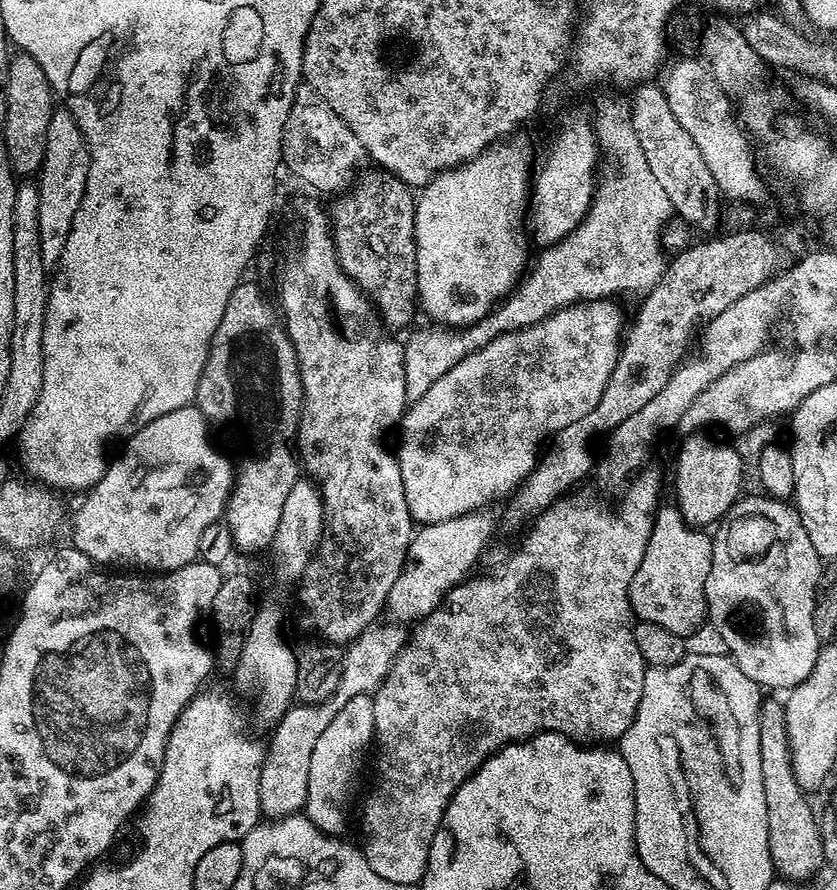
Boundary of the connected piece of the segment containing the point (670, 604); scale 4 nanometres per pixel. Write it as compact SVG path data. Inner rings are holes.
M675 506L657 508L646 554L642 554L638 570L634 570L628 591L633 617L640 622L654 622L654 626L662 626L670 634L691 638L706 624L706 578L711 565L712 536L686 523Z

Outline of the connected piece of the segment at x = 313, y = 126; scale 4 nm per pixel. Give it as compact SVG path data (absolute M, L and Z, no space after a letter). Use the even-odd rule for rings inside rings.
M297 88L290 114L286 114L286 126L282 130L280 159L283 167L288 167L302 183L320 192L340 194L353 183L361 167L360 156L362 160L360 143L358 138L354 138L350 126L346 126L346 122L330 110L328 103L313 88Z

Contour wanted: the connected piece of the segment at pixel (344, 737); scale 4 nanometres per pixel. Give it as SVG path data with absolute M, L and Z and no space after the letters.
M372 696L350 698L326 730L318 737L314 754L310 754L310 782L306 790L306 802L302 812L328 836L336 836L348 824L348 811L352 808L352 791L364 764L364 755L373 747L376 738L374 730L374 702Z

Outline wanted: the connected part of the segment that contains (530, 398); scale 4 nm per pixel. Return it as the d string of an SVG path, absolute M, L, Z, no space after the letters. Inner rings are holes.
M608 302L569 304L567 307L559 308L550 313L548 317L542 318L541 321L528 328L503 333L490 341L488 345L484 345L476 352L472 352L462 358L453 369L443 374L442 378L438 379L438 382L434 382L433 386L431 386L430 390L427 390L422 398L409 403L404 413L404 419L398 425L400 452L395 453L395 458L400 463L402 490L404 491L406 506L417 525L423 526L434 522L446 522L450 518L458 518L471 512L479 512L487 509L491 500L496 500L499 496L504 495L504 497L507 497L509 493L524 483L526 477L536 467L545 441L555 436L558 430L562 430L562 426L570 426L570 422L578 422L578 418L590 414L590 410L594 410L594 406L598 406L598 398L602 398L602 390L606 390L608 380L612 377L612 371L620 357L622 333L626 328L626 320L624 322L623 314L618 309L611 308L610 305L612 304Z

